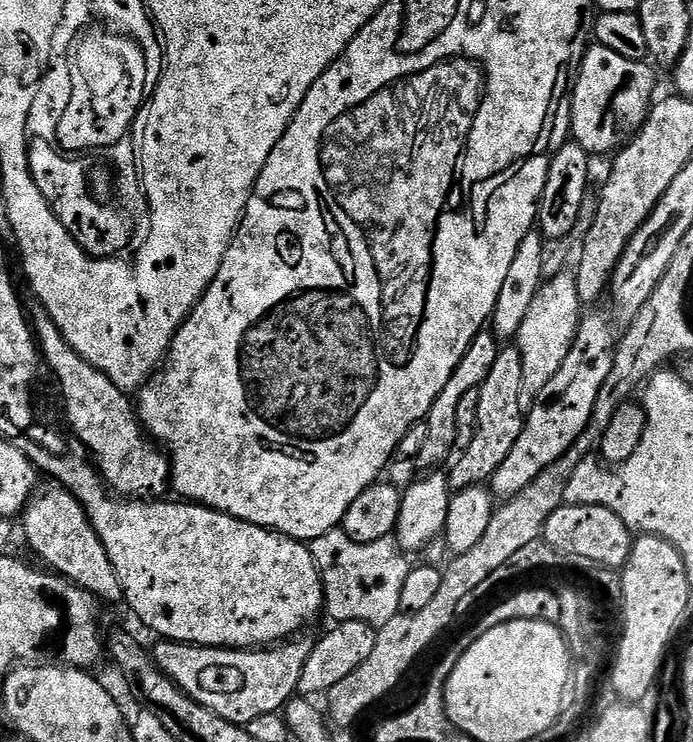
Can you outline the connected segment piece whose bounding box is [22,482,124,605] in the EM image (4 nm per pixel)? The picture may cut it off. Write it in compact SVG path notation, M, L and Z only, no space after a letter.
M41 483L37 487L22 513L24 536L28 539L29 546L49 564L45 565L53 573L84 588L97 601L109 600L110 603L119 605L124 599L122 582L118 582L118 574L106 554L106 546L102 546L94 526L84 513L84 507L63 484L48 483L52 484Z

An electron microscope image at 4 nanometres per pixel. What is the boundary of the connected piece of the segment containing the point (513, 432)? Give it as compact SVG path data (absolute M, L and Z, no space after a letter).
M515 346L501 347L498 358L494 358L490 374L486 374L479 389L474 438L470 446L463 448L455 457L456 465L453 466L452 472L447 473L448 485L452 487L453 493L491 481L498 466L502 466L502 462L506 462L506 457L510 455L510 450L514 450L518 434L522 434L526 401L522 398L522 354Z

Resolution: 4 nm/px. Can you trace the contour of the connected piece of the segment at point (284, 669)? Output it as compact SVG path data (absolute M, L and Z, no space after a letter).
M300 634L294 642L259 648L204 648L201 644L179 644L164 640L154 648L156 665L194 702L214 710L226 722L247 726L262 714L280 712L298 692L298 678L310 658L313 637Z

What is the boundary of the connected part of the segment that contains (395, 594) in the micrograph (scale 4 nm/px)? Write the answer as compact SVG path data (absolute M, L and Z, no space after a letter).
M336 529L334 531L328 531L326 534L322 534L321 537L309 541L309 548L311 550L312 557L315 560L315 564L319 568L320 578L324 584L324 597L325 597L325 613L329 615L331 621L335 623L340 623L342 621L362 621L366 622L368 625L379 630L382 626L388 623L392 618L394 618L401 609L402 600L402 589L403 583L406 582L406 577L412 567L411 560L401 549L393 537L388 537L386 539L379 539L372 543L358 543L354 542L343 529Z

